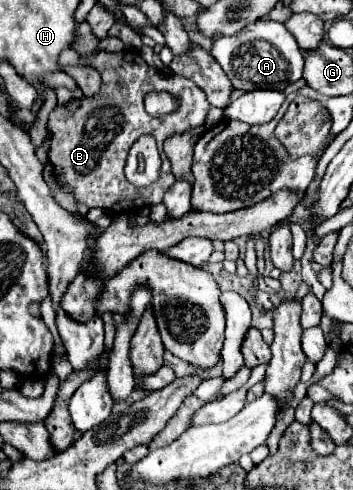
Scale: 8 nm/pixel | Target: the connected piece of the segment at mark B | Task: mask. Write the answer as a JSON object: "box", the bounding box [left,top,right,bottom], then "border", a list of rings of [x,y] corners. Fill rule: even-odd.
{"box":[50,50,210,212],"border":[[[122,50],[116,54],[98,52],[88,58],[82,56],[80,64],[90,64],[100,70],[102,88],[92,98],[86,98],[74,114],[68,114],[64,106],[56,106],[50,114],[50,132],[54,136],[50,144],[50,162],[56,168],[58,182],[72,190],[76,202],[108,212],[132,212],[162,202],[164,192],[174,184],[174,174],[162,168],[160,186],[136,188],[124,178],[122,172],[126,154],[142,134],[156,136],[156,142],[162,148],[162,142],[170,134],[204,124],[210,102],[192,80],[180,76],[160,78],[160,70],[148,66],[136,50]],[[152,90],[168,90],[180,102],[180,106],[170,114],[158,118],[150,116],[144,110],[144,96]]]}

